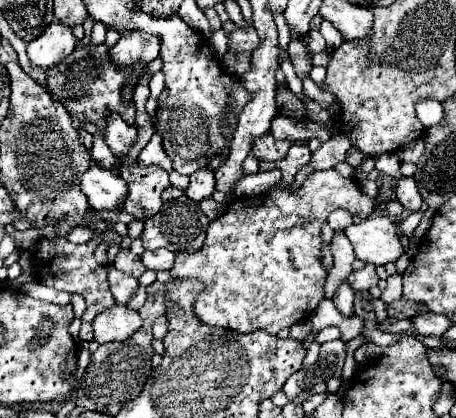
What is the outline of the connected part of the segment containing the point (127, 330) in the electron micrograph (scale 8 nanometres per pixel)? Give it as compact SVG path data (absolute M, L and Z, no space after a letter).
M113 304L111 308L99 312L93 320L95 342L105 344L113 340L127 340L135 330L141 328L141 324L143 322L135 310L123 304Z

